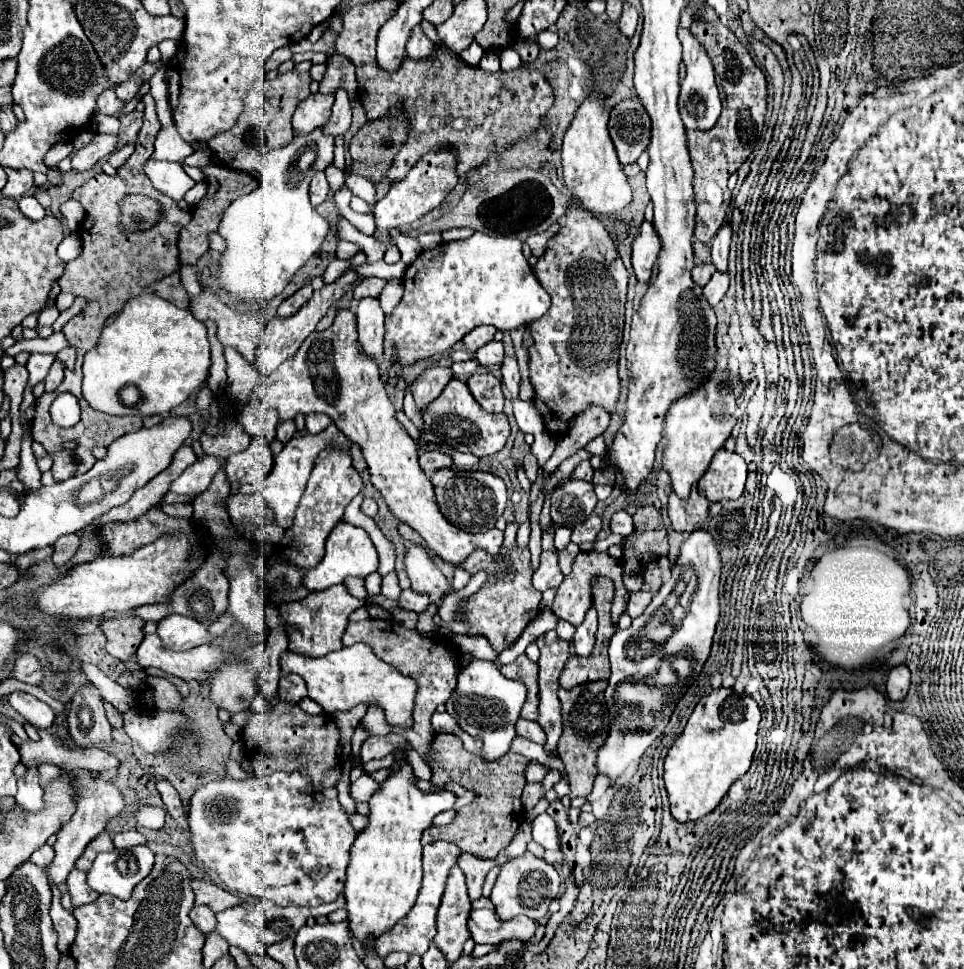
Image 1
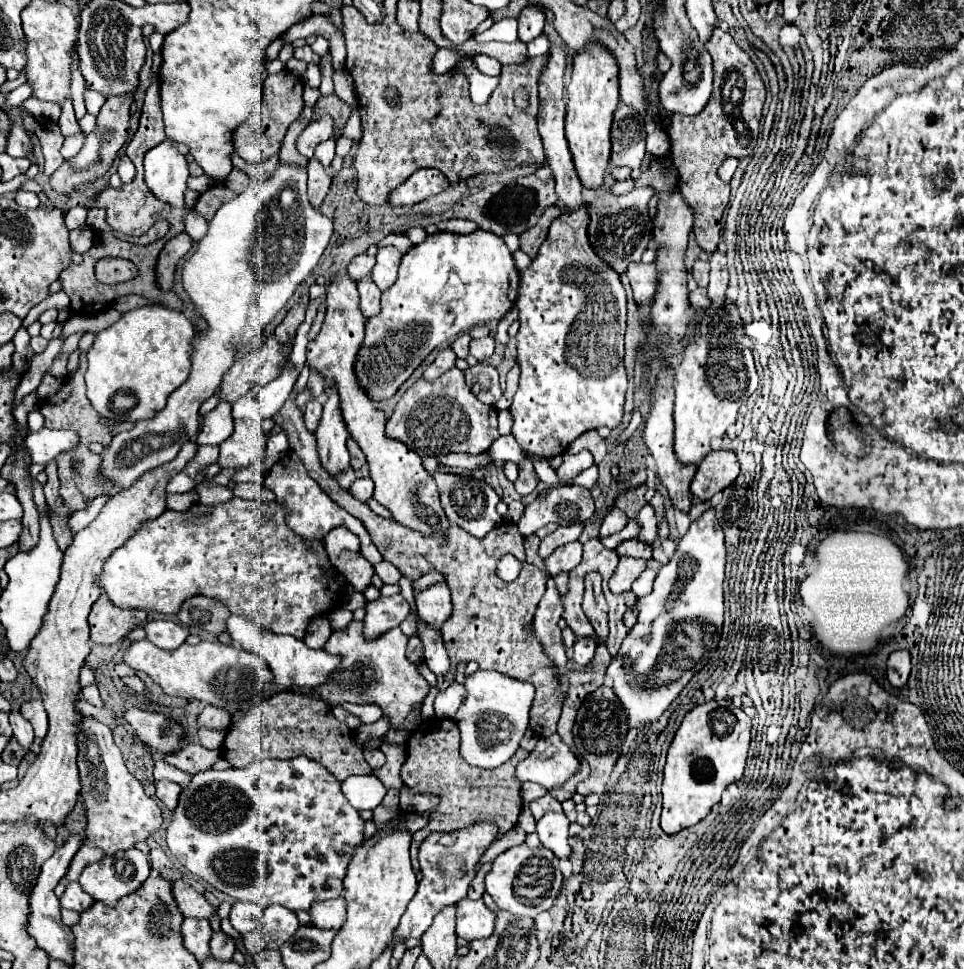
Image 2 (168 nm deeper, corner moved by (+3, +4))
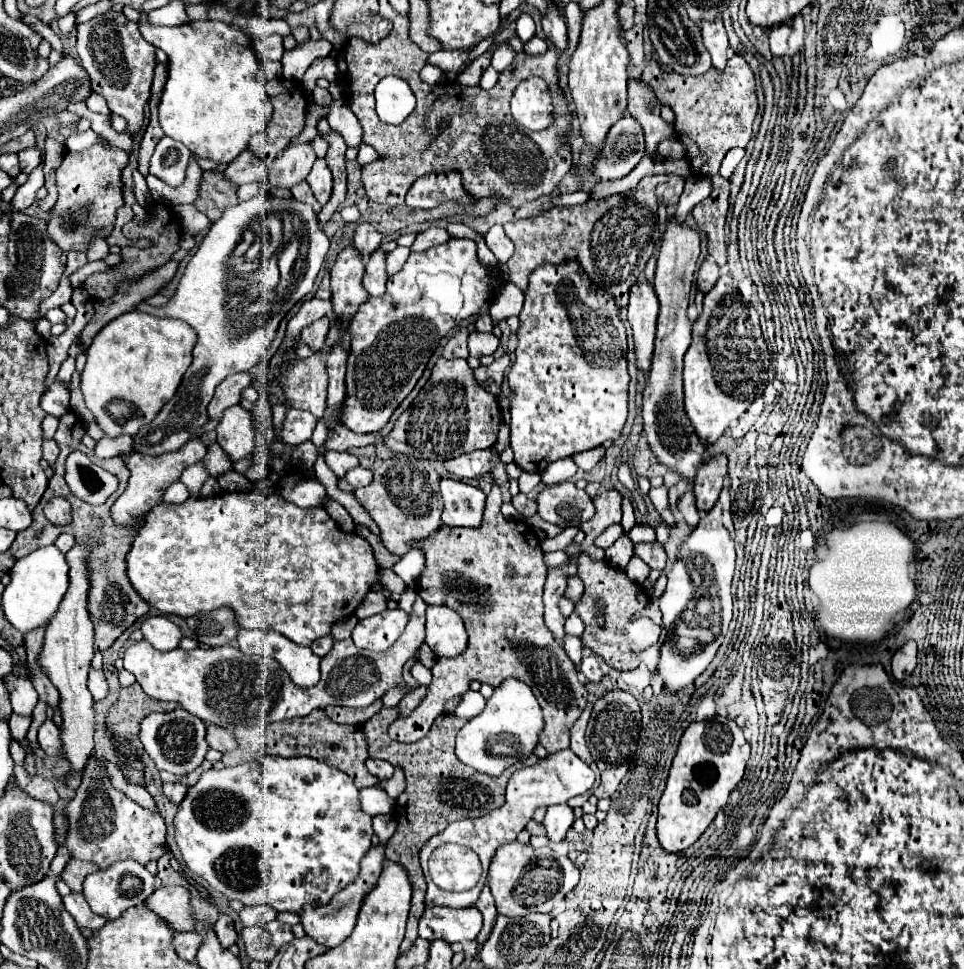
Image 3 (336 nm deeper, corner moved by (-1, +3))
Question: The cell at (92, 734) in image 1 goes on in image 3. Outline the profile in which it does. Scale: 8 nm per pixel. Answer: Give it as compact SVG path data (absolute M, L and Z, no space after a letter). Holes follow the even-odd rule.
M89 759L83 769L83 781L77 789L75 799L65 807L65 817L69 823L67 839L63 847L71 859L91 861L99 869L107 869L115 861L133 859L141 865L157 861L167 853L165 845L165 821L157 813L149 813L131 801L125 793L111 787L111 781L103 767Z

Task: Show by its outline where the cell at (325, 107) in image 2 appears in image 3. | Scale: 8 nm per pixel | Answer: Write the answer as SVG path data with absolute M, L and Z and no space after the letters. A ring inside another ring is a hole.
M331 131L331 135L325 137L325 141L329 141L329 151L325 155L325 161L333 173L333 193L331 193L331 199L329 203L321 209L321 213L317 215L319 223L325 225L331 215L339 209L339 205L345 201L345 193L347 193L347 187L345 187L345 141L339 133Z

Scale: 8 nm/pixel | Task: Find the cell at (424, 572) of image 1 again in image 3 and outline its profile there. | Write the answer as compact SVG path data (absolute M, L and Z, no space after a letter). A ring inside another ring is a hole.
M427 607L425 643L439 659L461 655L467 649L467 631L461 617L449 607Z

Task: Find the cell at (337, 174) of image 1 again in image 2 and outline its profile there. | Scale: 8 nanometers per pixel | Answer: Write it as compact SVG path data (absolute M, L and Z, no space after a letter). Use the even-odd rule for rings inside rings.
M329 138L327 142L323 142L321 146L315 148L315 158L317 158L325 168L331 166L333 156L335 156L335 140L333 140L333 138Z

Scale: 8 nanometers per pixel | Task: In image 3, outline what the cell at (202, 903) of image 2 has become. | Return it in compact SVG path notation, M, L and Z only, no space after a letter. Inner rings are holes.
M159 887L151 897L147 897L145 905L175 933L195 929L195 919L191 917L191 897L185 887Z

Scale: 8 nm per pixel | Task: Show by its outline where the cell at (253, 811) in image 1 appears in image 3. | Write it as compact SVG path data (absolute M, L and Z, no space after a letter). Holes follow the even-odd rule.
M265 755L257 761L249 761L237 767L223 767L221 771L211 769L201 775L201 779L189 787L187 797L179 805L179 813L175 815L175 841L183 853L183 859L187 867L203 877L207 885L219 893L223 893L229 899L239 899L245 905L271 905L275 911L289 911L289 913L301 913L303 905L325 905L331 901L335 893L345 889L357 873L359 873L359 861L361 857L371 849L371 837L373 837L373 827L371 827L371 815L367 815L361 809L359 803L359 789L339 769L333 769L329 765L323 765L321 761L313 761L311 757L277 757L277 755Z

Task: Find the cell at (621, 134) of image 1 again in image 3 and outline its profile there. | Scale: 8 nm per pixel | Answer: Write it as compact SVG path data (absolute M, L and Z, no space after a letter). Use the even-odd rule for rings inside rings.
M621 117L607 133L607 139L593 163L597 181L623 179L645 155L641 125L633 117Z

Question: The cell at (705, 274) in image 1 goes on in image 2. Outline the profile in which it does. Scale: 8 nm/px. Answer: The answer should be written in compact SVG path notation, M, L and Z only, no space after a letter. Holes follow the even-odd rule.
M697 260L691 274L693 274L693 278L699 286L707 286L707 282L709 282L709 262L707 260Z

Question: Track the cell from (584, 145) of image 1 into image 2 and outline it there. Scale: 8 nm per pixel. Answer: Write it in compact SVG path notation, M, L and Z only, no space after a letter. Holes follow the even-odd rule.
M589 44L573 60L571 78L567 84L567 116L565 136L573 154L573 164L581 184L589 190L605 188L605 174L611 160L611 120L619 102L617 64L615 58L601 44Z

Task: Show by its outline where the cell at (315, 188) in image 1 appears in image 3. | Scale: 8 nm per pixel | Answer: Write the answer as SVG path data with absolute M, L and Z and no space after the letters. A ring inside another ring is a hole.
M317 159L317 161L313 163L313 169L311 169L309 177L307 177L307 183L309 183L315 199L317 199L321 205L325 205L325 203L329 201L331 185L333 185L331 173L329 173L329 167L327 167L325 159Z

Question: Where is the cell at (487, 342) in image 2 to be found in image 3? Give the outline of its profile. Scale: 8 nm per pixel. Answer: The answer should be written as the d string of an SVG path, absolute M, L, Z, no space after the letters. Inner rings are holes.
M479 331L469 333L469 353L473 357L491 355L495 353L497 345L499 345L499 339L493 333L479 333Z

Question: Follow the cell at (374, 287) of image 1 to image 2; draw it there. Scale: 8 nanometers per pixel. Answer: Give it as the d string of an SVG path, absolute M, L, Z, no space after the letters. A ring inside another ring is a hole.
M359 254L359 256L355 256L355 258L351 260L351 264L347 266L347 272L349 272L349 276L351 276L355 282L359 282L359 280L371 276L373 266L375 266L375 258L373 258L373 256Z

